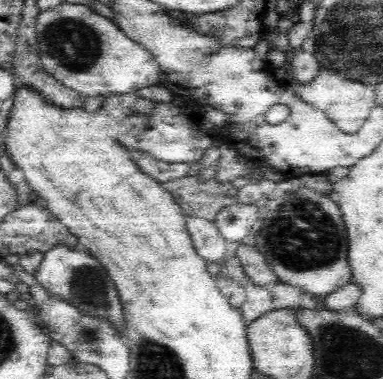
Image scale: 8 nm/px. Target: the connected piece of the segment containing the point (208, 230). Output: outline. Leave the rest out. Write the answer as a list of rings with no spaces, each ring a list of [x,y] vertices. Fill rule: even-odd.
[[[196,216],[186,218],[186,229],[190,233],[196,253],[207,262],[220,265],[226,254],[232,250],[231,245],[220,235],[214,221]]]

